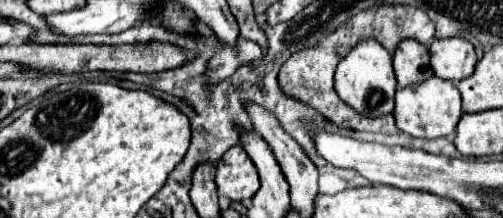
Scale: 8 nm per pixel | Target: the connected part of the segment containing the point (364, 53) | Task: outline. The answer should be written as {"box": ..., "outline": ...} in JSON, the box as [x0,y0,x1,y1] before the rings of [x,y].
{"box":[335,37,395,117],"outline":[[[363,37],[337,65],[335,71],[335,91],[339,97],[351,105],[355,111],[367,117],[379,117],[391,113],[395,97],[395,75],[391,65],[391,53],[373,37]]]}

